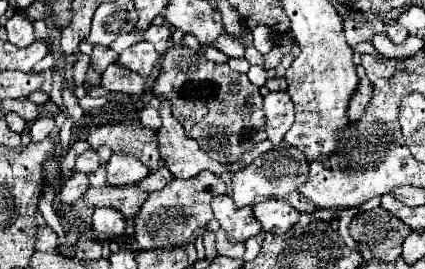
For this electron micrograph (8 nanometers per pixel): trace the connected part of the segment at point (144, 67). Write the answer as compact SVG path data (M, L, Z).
M137 42L137 44L133 44L131 48L127 48L125 52L119 54L115 64L123 66L127 70L133 70L139 76L147 78L151 74L151 70L153 70L157 60L159 60L159 54L149 42Z

